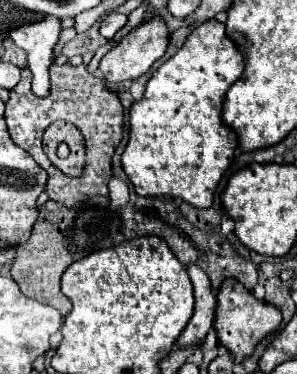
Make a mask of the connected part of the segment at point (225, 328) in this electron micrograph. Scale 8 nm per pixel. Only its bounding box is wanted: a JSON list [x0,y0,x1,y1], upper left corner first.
[215,279,281,355]

